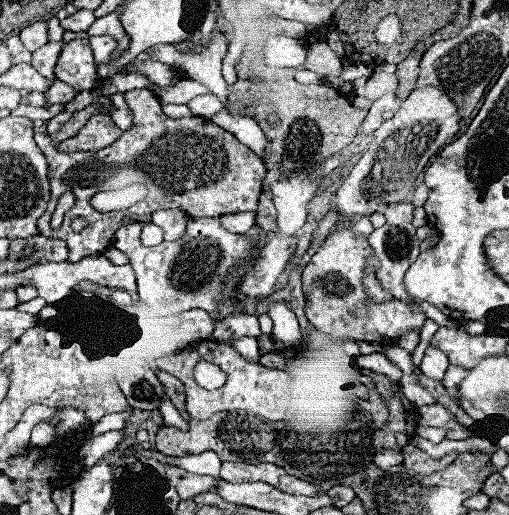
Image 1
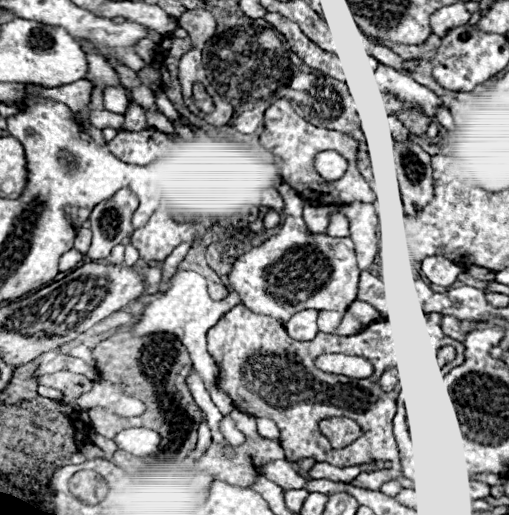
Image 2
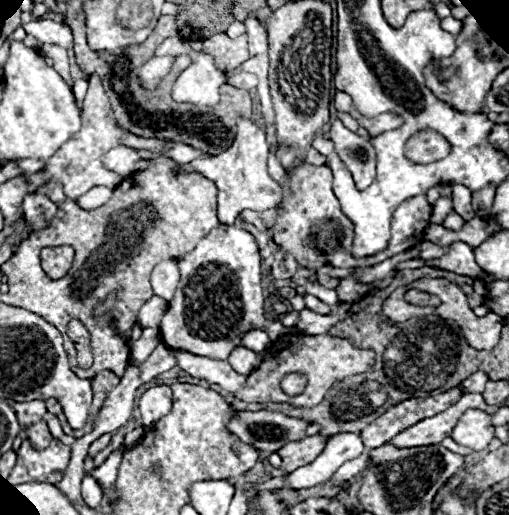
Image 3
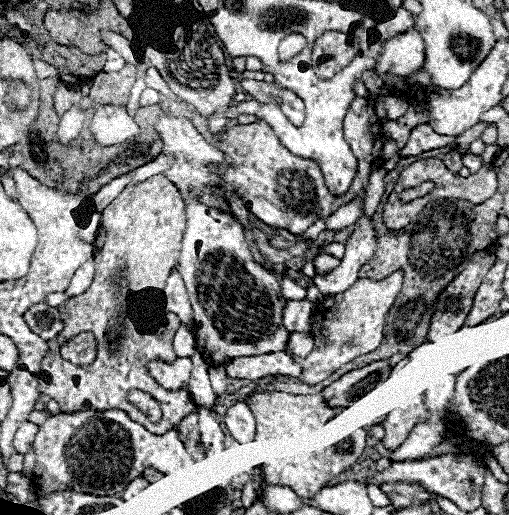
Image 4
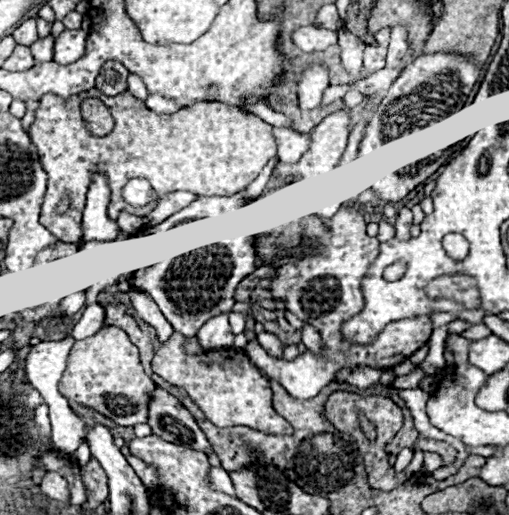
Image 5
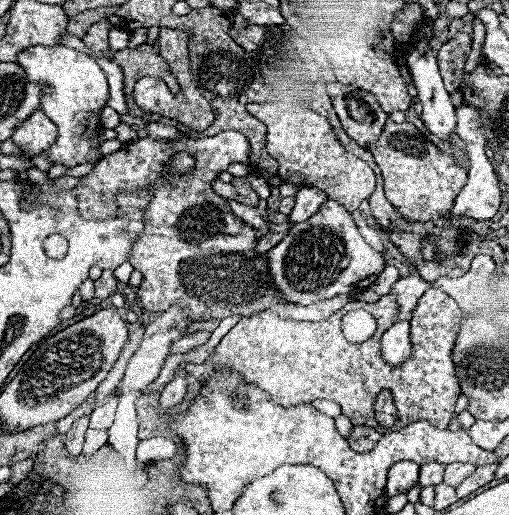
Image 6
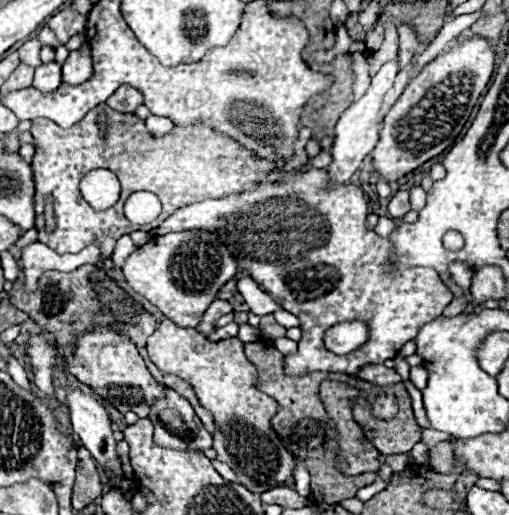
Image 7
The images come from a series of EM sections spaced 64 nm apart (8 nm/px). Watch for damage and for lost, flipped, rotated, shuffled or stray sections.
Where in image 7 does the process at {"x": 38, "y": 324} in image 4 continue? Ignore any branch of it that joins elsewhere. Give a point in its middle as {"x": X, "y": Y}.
{"x": 126, "y": 99}

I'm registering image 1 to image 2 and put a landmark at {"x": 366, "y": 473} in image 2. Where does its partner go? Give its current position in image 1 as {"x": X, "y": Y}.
{"x": 58, "y": 105}

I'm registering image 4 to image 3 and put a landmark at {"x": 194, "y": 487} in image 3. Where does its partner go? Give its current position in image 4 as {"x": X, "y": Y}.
{"x": 325, "y": 493}

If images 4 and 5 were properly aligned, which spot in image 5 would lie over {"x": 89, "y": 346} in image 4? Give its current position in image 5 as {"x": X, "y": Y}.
{"x": 100, "y": 128}

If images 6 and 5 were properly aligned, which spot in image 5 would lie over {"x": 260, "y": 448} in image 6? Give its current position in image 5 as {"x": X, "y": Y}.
{"x": 216, "y": 58}

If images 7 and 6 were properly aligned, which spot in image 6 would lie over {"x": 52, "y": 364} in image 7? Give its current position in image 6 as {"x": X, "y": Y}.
{"x": 471, "y": 183}

